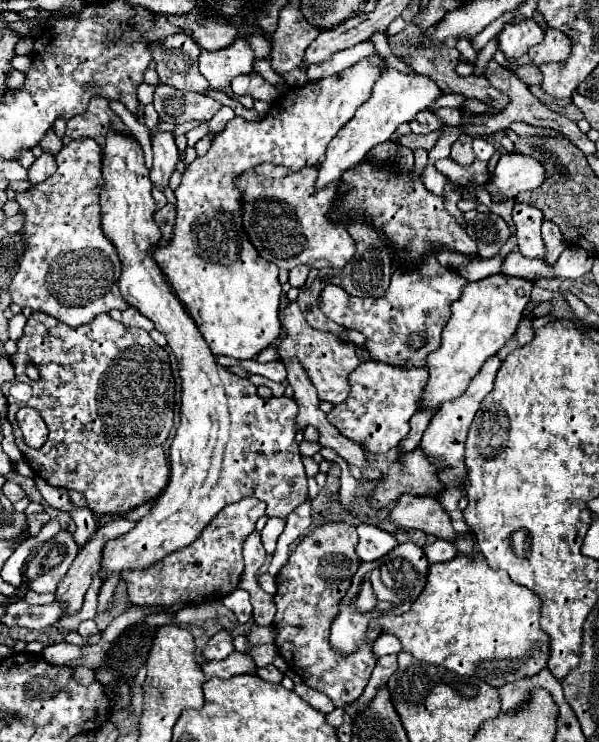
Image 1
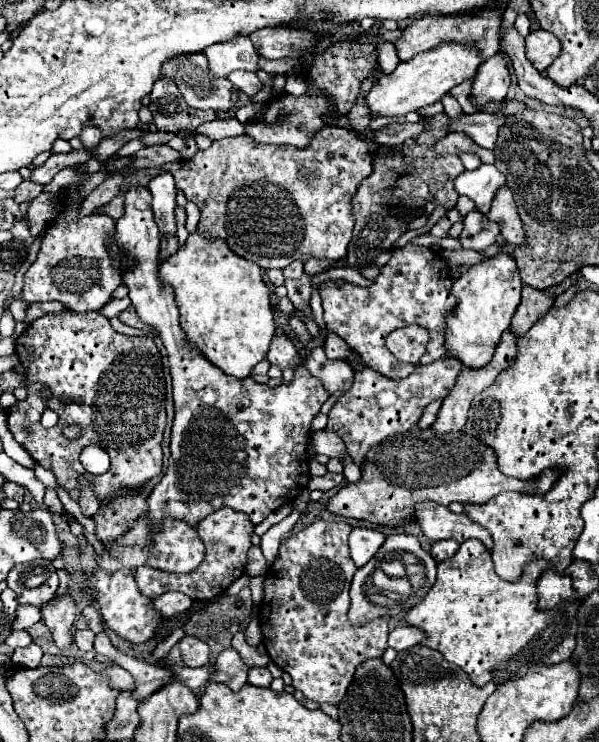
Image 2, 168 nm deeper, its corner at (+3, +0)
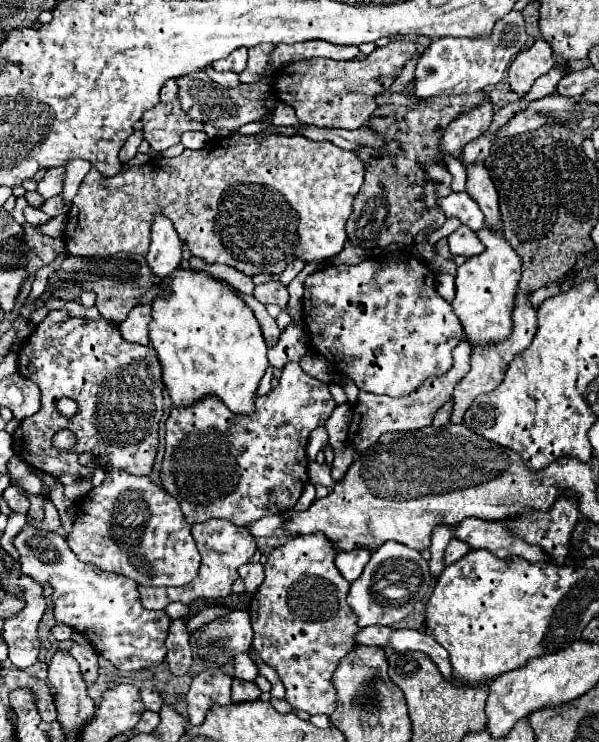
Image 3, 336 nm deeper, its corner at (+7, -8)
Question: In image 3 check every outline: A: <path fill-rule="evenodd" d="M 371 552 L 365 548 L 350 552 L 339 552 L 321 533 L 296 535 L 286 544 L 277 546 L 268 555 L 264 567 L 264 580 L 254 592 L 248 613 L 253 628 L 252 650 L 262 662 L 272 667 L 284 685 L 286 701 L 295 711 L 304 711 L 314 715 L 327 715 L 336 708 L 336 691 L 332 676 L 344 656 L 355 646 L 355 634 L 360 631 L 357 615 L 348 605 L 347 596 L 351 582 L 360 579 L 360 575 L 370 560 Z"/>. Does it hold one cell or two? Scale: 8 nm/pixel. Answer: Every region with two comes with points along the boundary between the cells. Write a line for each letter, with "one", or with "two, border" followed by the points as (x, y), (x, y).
A: two, border (337, 553), (333, 559), (335, 567), (350, 583)

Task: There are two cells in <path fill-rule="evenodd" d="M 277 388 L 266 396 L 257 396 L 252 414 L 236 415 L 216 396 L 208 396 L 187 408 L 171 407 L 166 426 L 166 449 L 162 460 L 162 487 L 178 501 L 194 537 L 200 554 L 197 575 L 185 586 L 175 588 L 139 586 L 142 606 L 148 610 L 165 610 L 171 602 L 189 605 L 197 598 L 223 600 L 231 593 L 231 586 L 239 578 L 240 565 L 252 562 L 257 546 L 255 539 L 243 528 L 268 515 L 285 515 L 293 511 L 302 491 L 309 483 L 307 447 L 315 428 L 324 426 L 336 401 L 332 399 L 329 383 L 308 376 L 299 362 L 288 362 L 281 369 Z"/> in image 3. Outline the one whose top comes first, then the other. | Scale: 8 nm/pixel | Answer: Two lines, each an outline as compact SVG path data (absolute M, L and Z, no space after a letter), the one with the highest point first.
M288 362L281 370L278 387L266 396L256 397L252 414L236 415L216 396L208 396L187 408L172 405L165 422L166 449L159 475L162 487L178 501L191 525L217 518L244 527L268 515L289 514L298 503L309 483L307 447L310 434L326 424L337 404L332 399L330 384L308 376L299 362Z
M210 519L206 522L191 525L191 534L194 537L198 553L200 554L200 568L197 575L185 586L175 588L139 586L142 606L148 610L165 610L171 602L182 602L189 605L197 598L223 600L231 593L231 586L239 578L240 565L252 562L257 546L255 539L243 527L237 527L232 522L223 519Z

